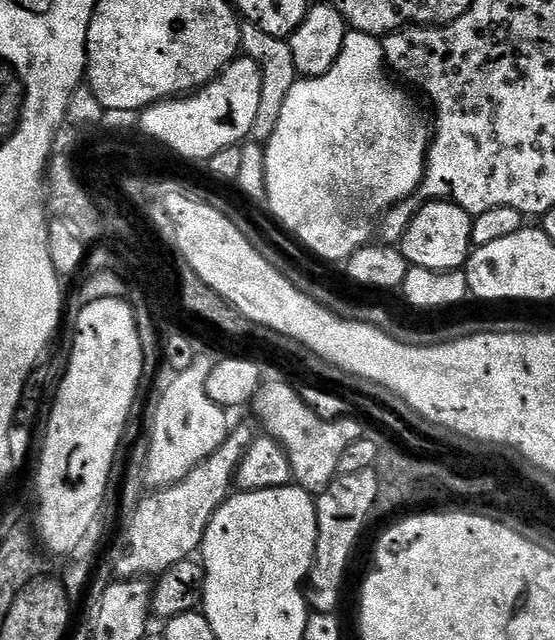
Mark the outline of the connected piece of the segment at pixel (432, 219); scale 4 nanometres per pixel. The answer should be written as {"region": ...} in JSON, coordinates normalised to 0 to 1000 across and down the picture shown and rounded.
{"region":[[[768,314],[760,327],[737,345],[730,366],[723,370],[719,388],[723,397],[737,408],[739,416],[753,420],[775,420],[793,427],[814,427],[838,419],[845,397],[854,388],[849,373],[852,339],[816,316]]]}

